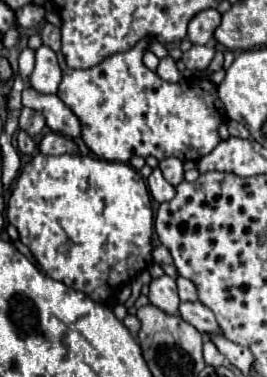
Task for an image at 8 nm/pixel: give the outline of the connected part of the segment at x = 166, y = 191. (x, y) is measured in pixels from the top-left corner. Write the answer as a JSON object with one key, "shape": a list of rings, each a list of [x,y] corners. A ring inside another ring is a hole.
{"shape":[[[156,167],[154,171],[152,171],[152,175],[148,177],[148,191],[150,191],[150,195],[158,201],[158,203],[164,203],[164,201],[170,201],[172,197],[174,197],[174,193],[176,193],[176,189],[164,179],[164,175],[162,175],[162,171]]]}

